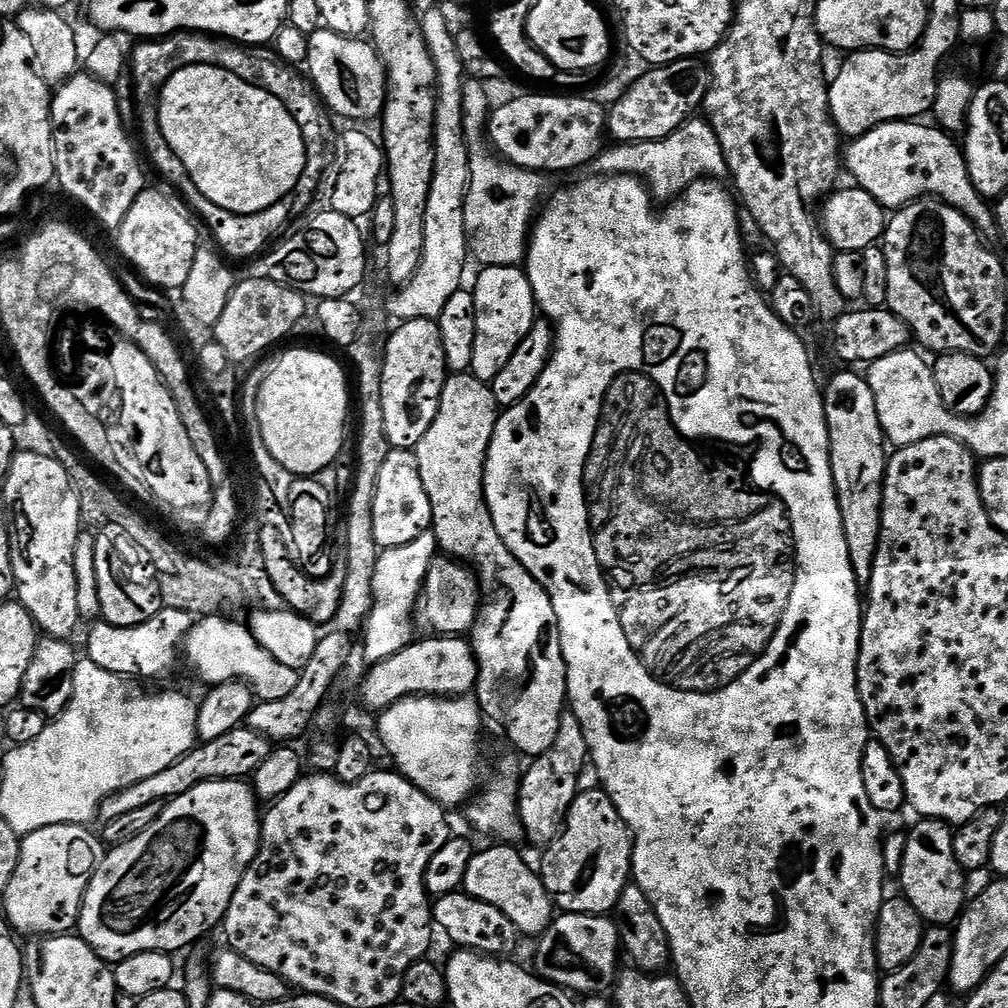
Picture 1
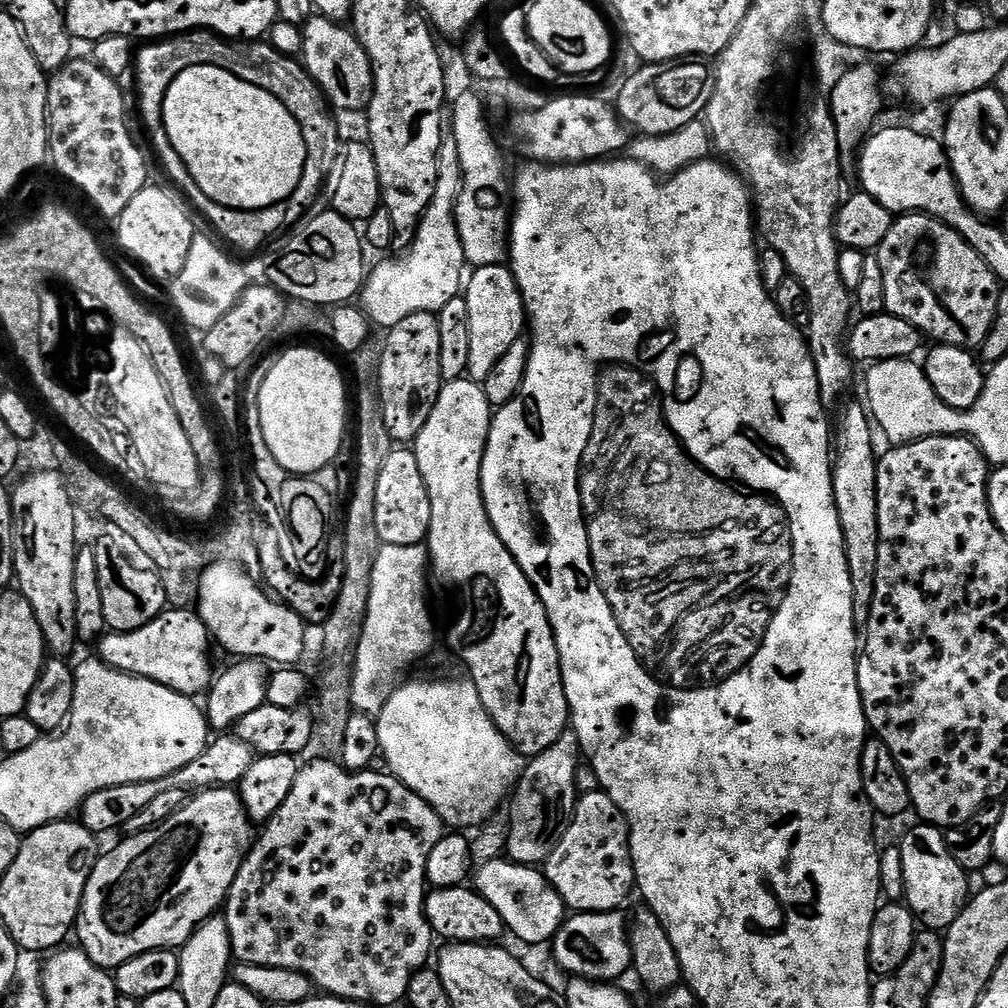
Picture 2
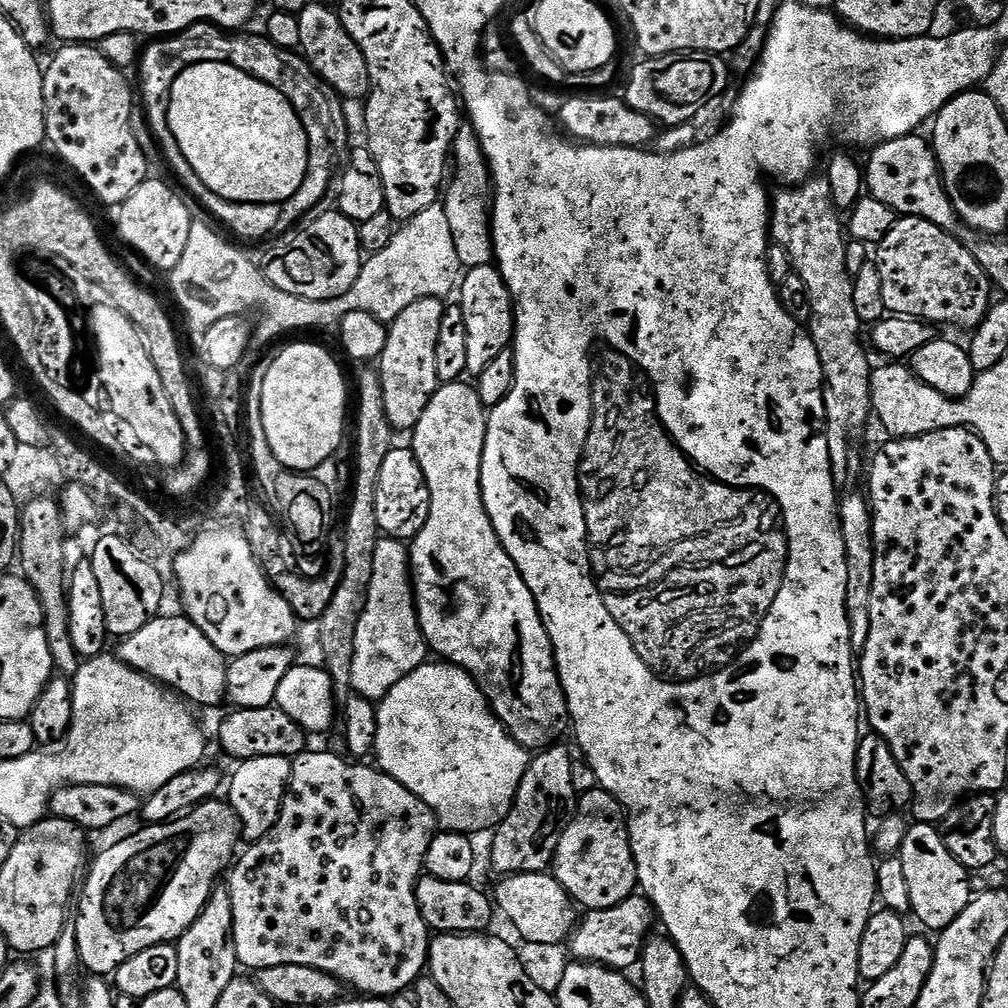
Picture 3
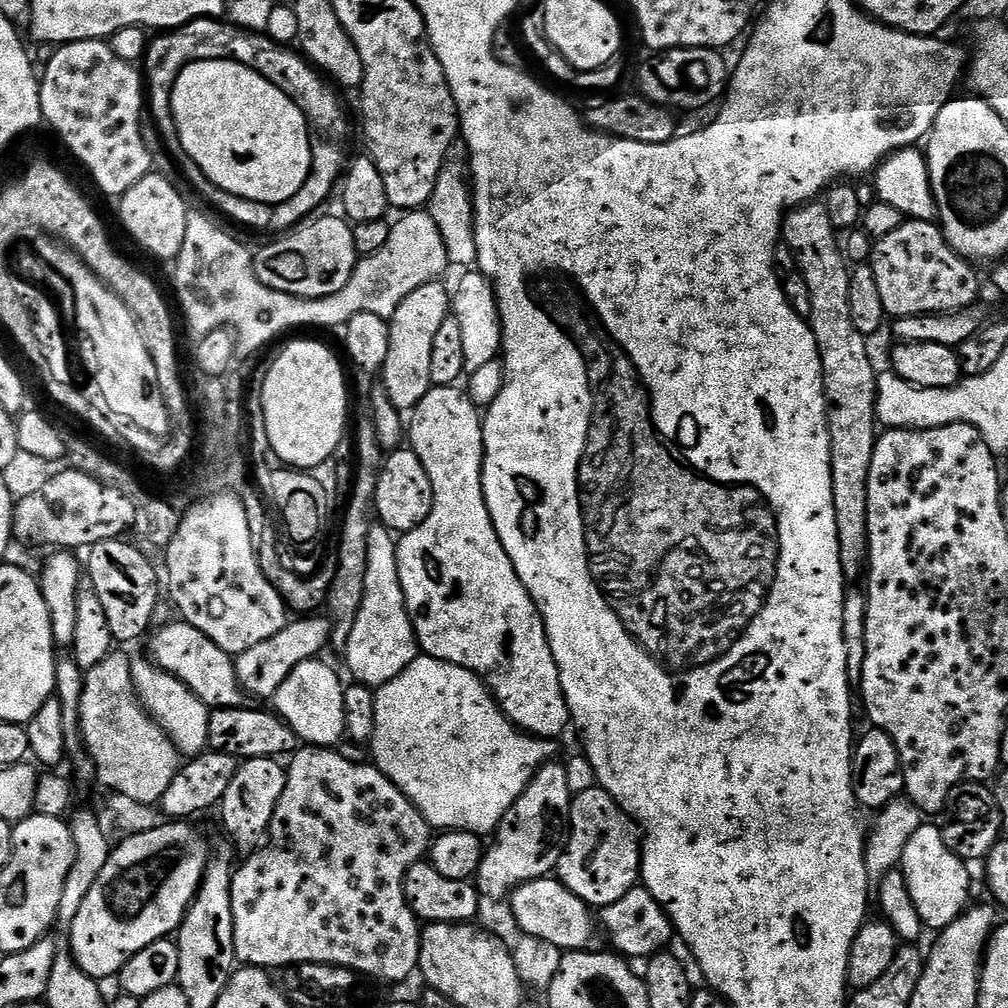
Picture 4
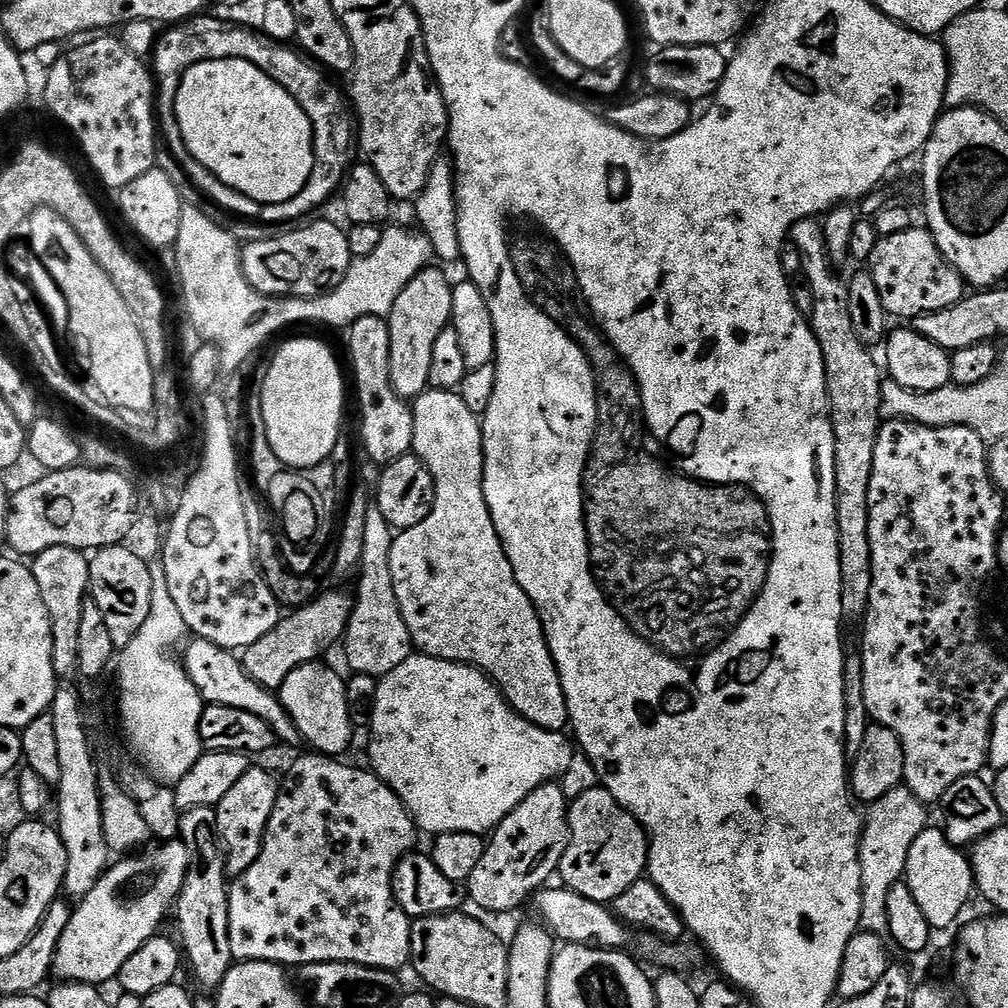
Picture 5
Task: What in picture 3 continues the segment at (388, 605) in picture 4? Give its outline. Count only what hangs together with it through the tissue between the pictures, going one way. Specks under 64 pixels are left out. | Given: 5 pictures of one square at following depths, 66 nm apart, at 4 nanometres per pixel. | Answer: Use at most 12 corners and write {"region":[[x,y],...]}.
{"region":[[375,544],[352,689],[379,702],[424,664],[409,549]]}

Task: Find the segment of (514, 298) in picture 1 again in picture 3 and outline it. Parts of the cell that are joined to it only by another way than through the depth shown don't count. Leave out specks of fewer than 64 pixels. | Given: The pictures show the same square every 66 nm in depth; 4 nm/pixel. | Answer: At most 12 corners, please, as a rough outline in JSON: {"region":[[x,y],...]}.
{"region":[[467,269],[466,314],[467,375],[509,351],[516,331],[500,269]]}

